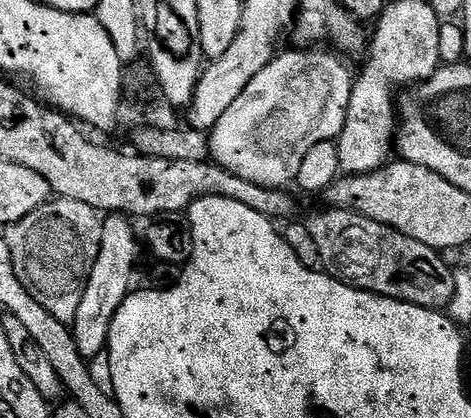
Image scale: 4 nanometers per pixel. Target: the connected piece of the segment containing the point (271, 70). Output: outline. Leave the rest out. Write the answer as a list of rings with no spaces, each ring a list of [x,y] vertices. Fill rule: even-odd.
[[[321,46],[293,51],[297,52],[282,51],[274,55],[273,61],[247,82],[247,88],[231,102],[227,114],[223,114],[208,133],[212,163],[264,188],[284,189],[289,186],[285,184],[292,185],[299,174],[299,166],[303,166],[303,158],[307,158],[307,150],[324,140],[336,141],[341,135],[351,102],[355,76],[352,71],[349,73],[348,66],[341,61],[344,59],[336,51]]]

